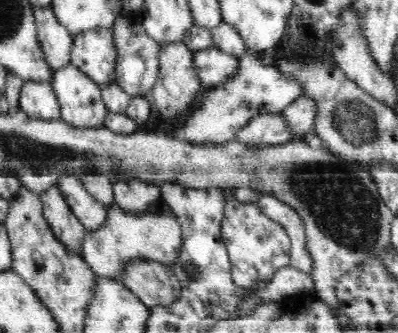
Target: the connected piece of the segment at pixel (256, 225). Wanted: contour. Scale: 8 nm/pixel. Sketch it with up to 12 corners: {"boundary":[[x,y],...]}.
{"boundary":[[226,200],[221,242],[238,287],[288,266],[291,240],[258,205]]}

